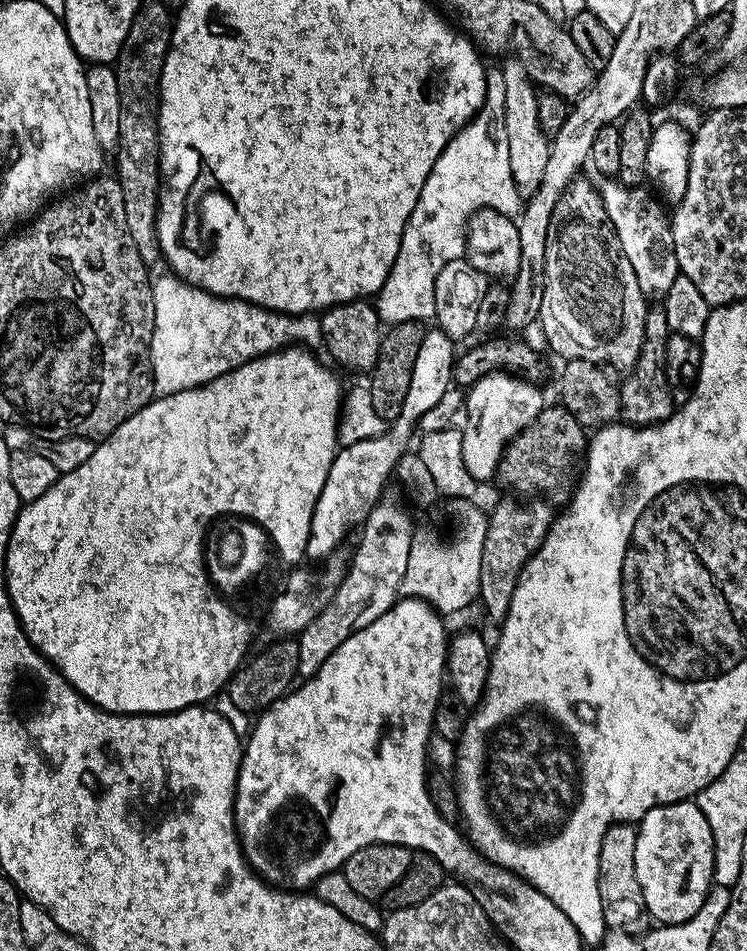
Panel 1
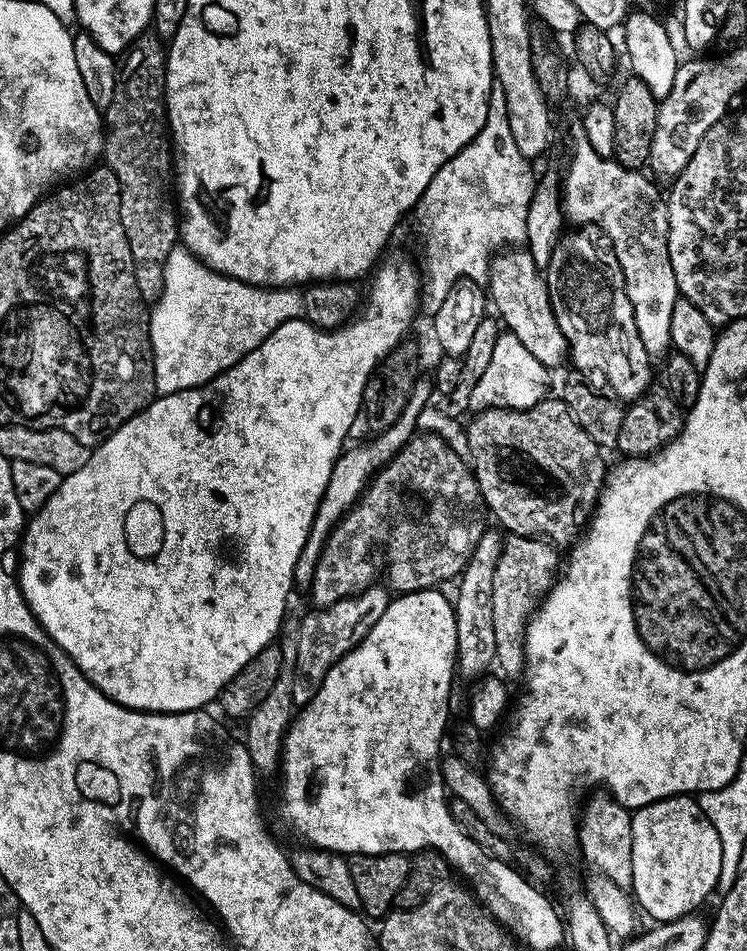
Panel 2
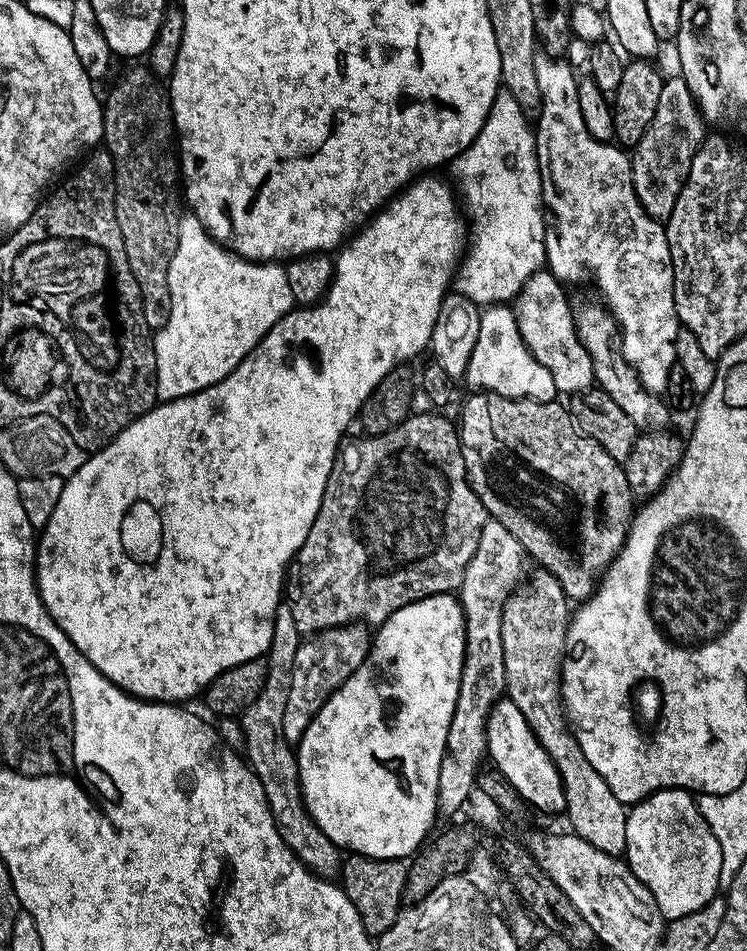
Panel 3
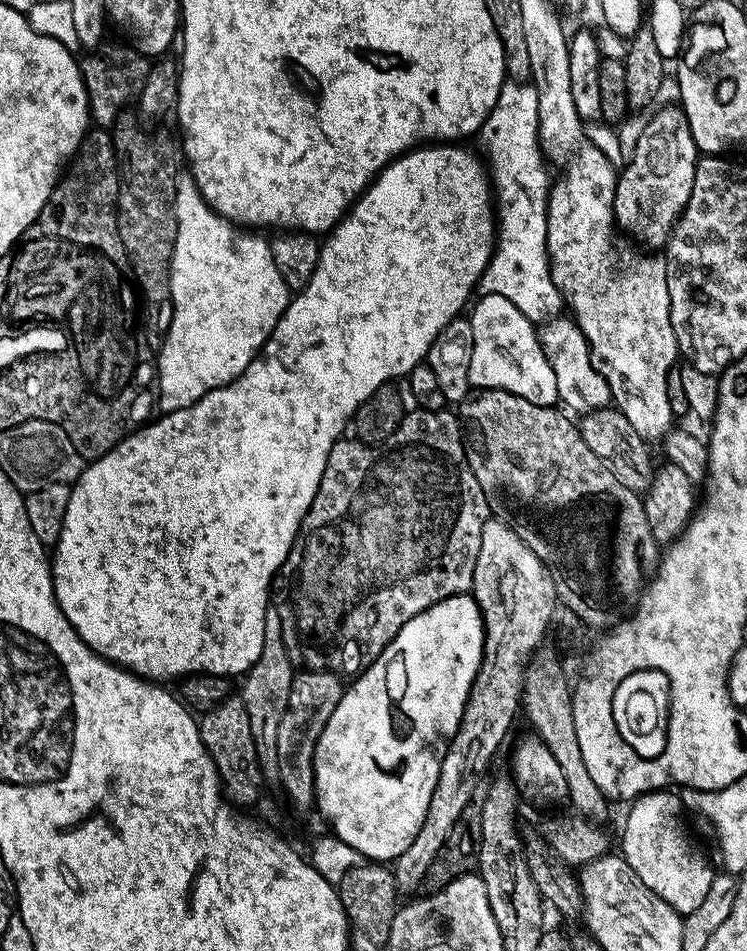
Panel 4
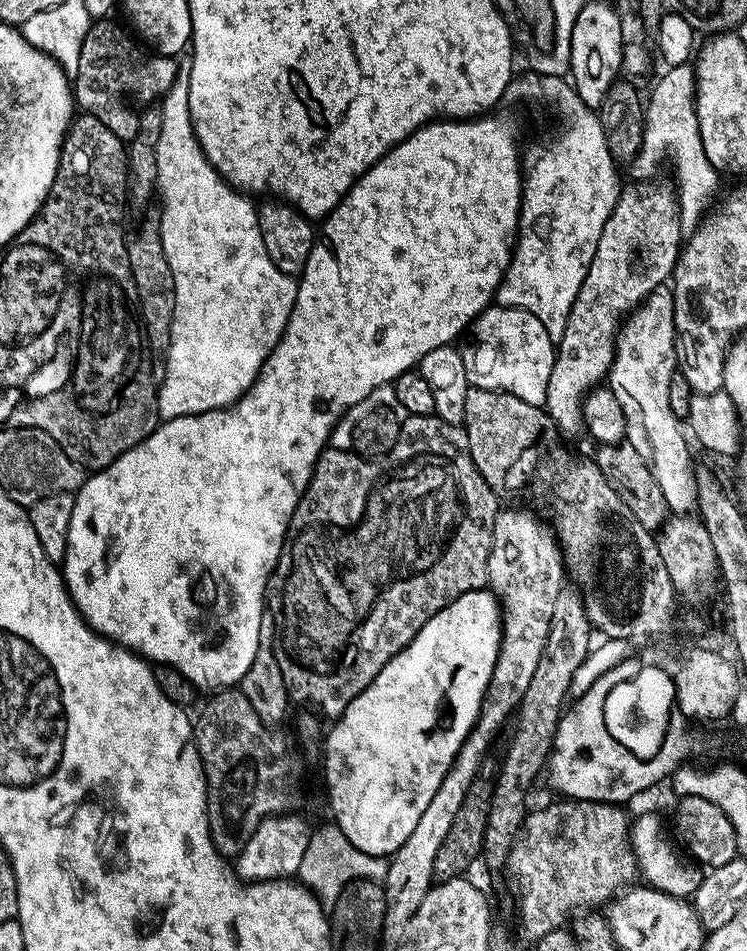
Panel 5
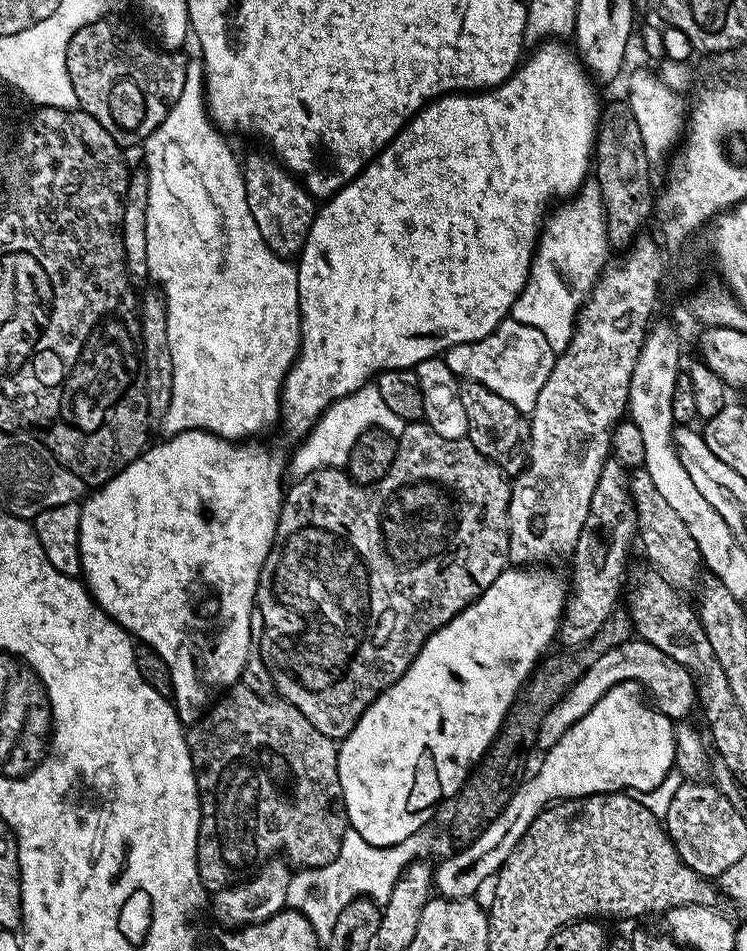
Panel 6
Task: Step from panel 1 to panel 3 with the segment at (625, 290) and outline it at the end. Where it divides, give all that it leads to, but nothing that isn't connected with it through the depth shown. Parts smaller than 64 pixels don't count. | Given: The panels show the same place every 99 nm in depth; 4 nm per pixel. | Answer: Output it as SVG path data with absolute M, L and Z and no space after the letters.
M598 302L597 304L576 304L574 315L577 337L589 352L593 362L595 383L603 392L610 394L610 398L614 398L618 406L622 406L623 412L630 418L630 422L636 424L637 429L667 429L669 405L662 402L657 393L648 392L641 386L638 374L626 362L624 353L620 351L620 326L607 307Z

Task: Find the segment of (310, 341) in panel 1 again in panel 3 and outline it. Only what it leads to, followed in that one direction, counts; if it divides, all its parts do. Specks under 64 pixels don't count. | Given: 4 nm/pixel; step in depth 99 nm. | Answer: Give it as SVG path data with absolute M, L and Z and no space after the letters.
M184 214L181 218L179 227L178 246L174 252L174 258L170 261L169 270L170 284L170 316L169 321L155 333L154 343L156 346L156 395L161 401L177 400L183 396L189 396L195 392L201 392L206 386L214 386L218 382L222 382L222 378L226 378L226 374L230 374L238 366L238 362L242 362L242 358L246 358L254 350L254 346L258 346L258 342L272 327L285 316L287 312L293 311L294 301L290 294L290 282L286 279L286 267L280 262L257 262L254 260L246 260L243 256L237 256L234 252L229 252L223 244L212 239L202 226L202 222L195 214Z

